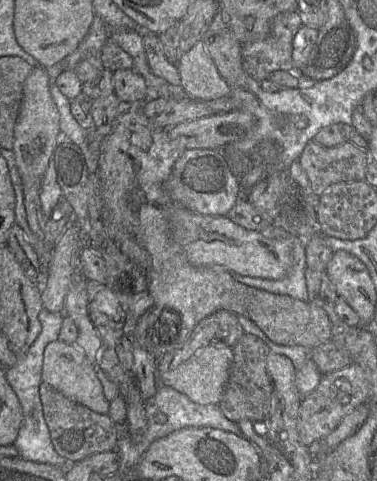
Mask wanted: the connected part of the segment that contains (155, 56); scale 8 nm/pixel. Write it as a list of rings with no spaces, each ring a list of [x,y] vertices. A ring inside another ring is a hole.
[[[153,32],[144,34],[144,49],[148,64],[155,76],[172,85],[180,85],[180,75],[174,64],[166,57],[160,35]]]

